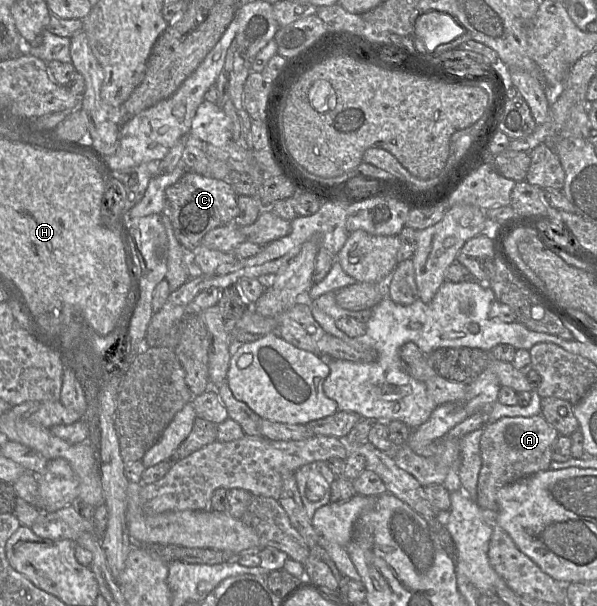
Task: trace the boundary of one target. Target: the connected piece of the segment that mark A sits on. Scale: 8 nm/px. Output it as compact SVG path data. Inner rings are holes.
M542 415L502 417L483 428L480 440L481 469L475 502L483 510L496 512L498 491L516 480L550 469L552 446L559 433Z

